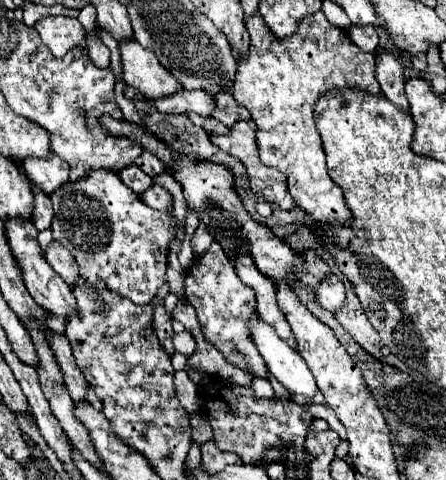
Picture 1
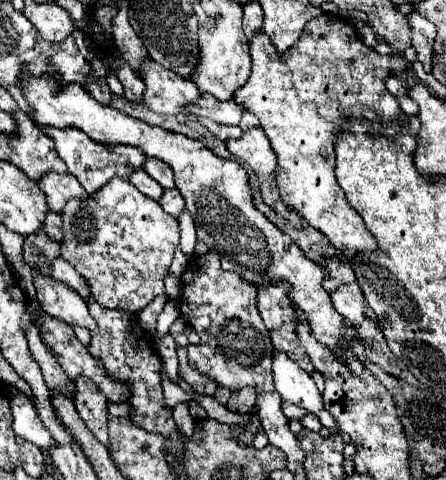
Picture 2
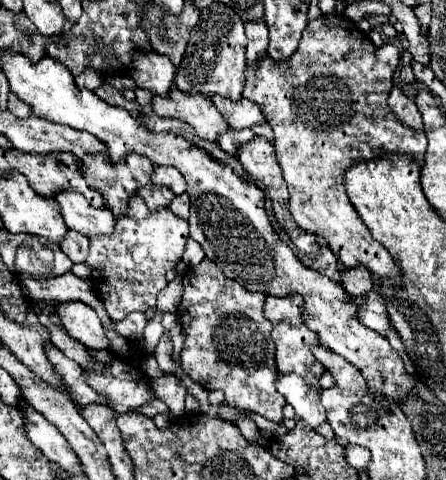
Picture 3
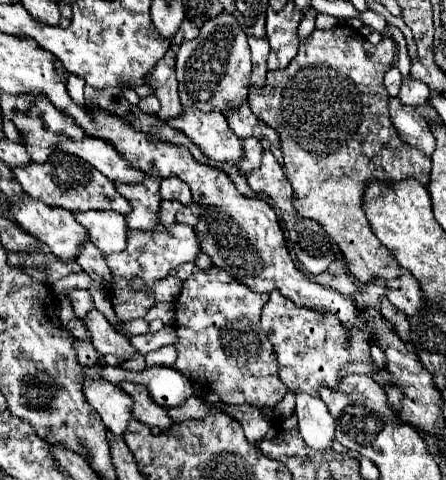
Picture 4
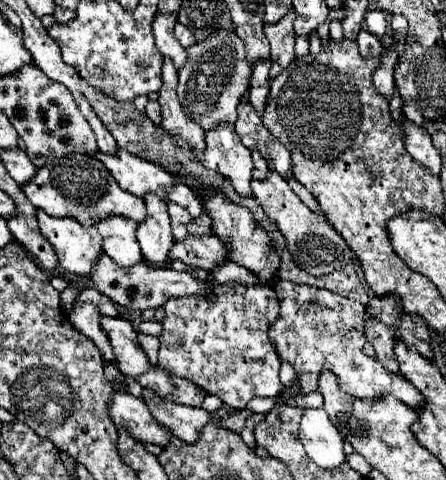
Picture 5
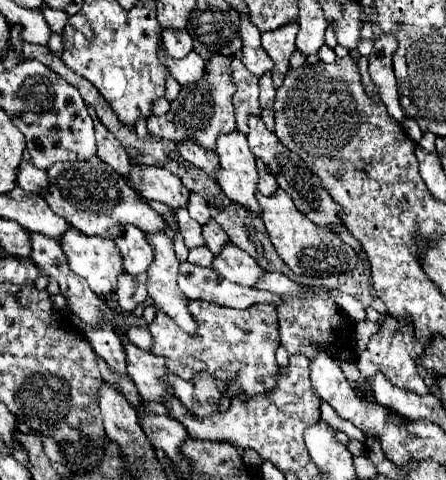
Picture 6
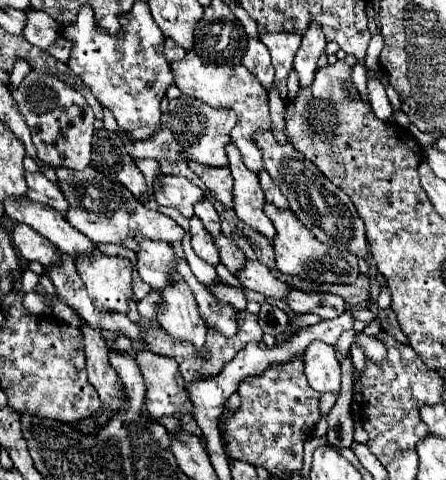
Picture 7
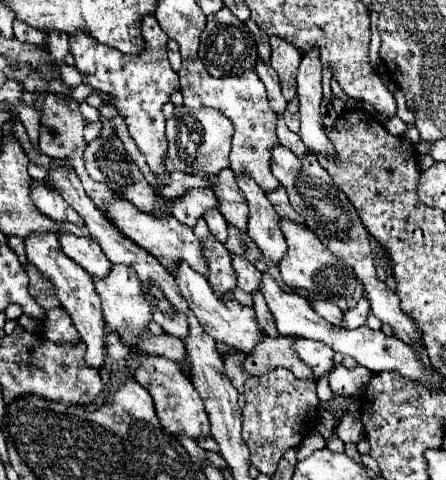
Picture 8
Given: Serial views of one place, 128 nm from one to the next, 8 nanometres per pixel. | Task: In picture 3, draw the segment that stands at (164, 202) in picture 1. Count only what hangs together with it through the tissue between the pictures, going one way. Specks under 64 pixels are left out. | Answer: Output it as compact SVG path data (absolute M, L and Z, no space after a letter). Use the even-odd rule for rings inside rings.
M186 194L180 196L180 198L176 196L176 200L170 204L170 210L180 218L188 218L188 214L190 214L190 198Z

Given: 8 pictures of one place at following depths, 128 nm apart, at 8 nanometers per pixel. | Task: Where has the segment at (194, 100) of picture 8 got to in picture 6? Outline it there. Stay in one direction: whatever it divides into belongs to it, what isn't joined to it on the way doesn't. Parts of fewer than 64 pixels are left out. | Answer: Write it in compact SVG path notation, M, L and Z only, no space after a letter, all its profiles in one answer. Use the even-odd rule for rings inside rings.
M160 46L160 60L180 86L198 84L206 76L206 60L202 56L198 56L196 52L190 52L182 60L174 60L174 58L168 58L164 48ZM234 56L230 64L230 80L236 84L236 94L234 94L234 110L236 110L236 128L242 134L248 134L248 118L250 116L260 116L260 102L258 102L258 78L252 76L246 66L242 64L240 56Z

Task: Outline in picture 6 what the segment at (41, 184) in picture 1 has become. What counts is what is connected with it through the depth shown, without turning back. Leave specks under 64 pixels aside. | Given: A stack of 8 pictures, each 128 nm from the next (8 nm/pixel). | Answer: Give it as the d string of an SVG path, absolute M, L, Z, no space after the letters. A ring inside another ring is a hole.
M128 226L124 236L116 240L120 254L124 256L124 270L132 276L140 276L148 272L150 264L154 262L154 246L148 242L146 234L136 226Z

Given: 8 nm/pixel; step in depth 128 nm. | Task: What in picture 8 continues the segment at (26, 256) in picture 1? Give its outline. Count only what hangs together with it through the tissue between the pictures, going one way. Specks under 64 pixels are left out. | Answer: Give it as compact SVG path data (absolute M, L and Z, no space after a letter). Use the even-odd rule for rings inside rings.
M164 356L142 358L142 364L136 368L134 380L142 388L146 388L150 392L150 396L154 398L158 420L170 434L176 434L176 436L186 434L192 440L210 438L210 420L204 410L204 402L202 402L200 394L196 392L192 378L188 374L184 374L180 368L176 368L176 364L172 364L172 360L168 360Z

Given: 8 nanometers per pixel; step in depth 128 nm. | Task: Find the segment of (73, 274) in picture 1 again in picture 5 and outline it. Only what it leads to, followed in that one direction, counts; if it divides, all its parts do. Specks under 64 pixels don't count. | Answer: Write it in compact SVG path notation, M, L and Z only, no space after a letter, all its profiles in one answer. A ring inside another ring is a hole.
M94 304L74 306L70 322L72 322L72 326L78 332L82 332L84 336L88 336L96 344L96 348L100 350L100 354L104 356L104 360L110 362L114 360L112 344L108 340L108 334L100 326L100 312L98 312L98 308Z

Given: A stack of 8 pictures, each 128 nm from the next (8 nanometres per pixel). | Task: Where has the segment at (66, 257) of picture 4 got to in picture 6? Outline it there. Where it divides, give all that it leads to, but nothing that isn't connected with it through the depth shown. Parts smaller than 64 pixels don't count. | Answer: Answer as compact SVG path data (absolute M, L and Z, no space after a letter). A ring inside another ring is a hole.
M74 228L72 232L68 232L68 236L64 236L64 240L60 240L60 246L64 248L64 254L68 256L68 266L72 268L72 272L82 276L94 294L98 294L98 296L112 296L114 294L118 276L124 274L124 258L120 256L120 252L112 240L84 236L82 232L78 232Z

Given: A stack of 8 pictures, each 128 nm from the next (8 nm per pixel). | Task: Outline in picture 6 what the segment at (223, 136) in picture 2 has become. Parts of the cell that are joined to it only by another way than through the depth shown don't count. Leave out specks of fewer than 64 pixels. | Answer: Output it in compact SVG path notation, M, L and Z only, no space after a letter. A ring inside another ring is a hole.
M256 160L256 166L258 166L258 174L260 174L260 180L258 180L258 190L264 194L264 196L270 196L278 190L278 184L276 184L276 178L266 170L266 166L262 164L262 160Z

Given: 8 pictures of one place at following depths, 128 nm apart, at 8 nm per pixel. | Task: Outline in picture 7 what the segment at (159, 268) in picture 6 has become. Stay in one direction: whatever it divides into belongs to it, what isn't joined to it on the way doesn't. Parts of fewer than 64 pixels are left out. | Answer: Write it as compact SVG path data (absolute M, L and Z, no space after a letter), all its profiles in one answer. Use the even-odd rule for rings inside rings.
M176 284L172 288L162 290L164 302L158 312L160 326L176 340L186 340L196 346L200 352L206 344L208 326L200 320L196 312L196 302L192 300L192 292L184 288L184 284Z

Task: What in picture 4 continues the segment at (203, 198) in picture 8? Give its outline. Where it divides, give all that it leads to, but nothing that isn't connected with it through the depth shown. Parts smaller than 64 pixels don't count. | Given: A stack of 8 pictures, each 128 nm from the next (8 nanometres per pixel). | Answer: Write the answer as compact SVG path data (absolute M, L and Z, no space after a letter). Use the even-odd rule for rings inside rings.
M90 136L90 138L84 138L82 142L66 140L64 144L60 144L60 150L80 156L82 160L86 160L88 164L98 168L106 178L110 178L114 182L138 184L152 176L152 174L142 172L140 168L134 168L124 156L120 156L120 152L116 152L116 148L110 142L106 142L102 138Z

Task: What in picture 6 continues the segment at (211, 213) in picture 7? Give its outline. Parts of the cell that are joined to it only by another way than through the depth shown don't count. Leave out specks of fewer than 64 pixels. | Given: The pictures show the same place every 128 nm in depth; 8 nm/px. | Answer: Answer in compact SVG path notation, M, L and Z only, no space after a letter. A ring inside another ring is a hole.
M190 194L190 202L188 202L188 212L190 212L190 216L192 218L196 218L202 226L204 224L208 224L210 222L210 208L208 208L208 204L206 204L206 200L200 196L200 194Z

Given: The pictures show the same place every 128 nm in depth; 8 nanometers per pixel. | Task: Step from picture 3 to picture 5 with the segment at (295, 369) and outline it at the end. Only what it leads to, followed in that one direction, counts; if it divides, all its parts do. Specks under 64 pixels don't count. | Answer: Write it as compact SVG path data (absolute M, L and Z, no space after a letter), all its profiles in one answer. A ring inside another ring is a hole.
M278 280L276 296L280 300L280 320L270 328L270 336L276 344L276 352L282 360L290 362L300 376L304 376L304 392L310 394L318 388L318 374L328 368L336 372L340 388L360 400L378 400L386 394L398 398L400 402L420 408L426 400L416 386L412 386L402 376L392 376L384 372L382 364L362 352L366 342L364 336L364 304L344 298L326 288L292 284L288 280Z

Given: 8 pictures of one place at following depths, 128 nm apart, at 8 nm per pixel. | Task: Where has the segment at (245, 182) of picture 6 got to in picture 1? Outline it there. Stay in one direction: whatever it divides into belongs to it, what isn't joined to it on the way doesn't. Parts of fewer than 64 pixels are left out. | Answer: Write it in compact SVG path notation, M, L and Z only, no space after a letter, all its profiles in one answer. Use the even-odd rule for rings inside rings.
M136 40L120 44L120 52L126 84L138 88L146 100L166 98L184 90L184 86L158 62L154 52L148 52Z

